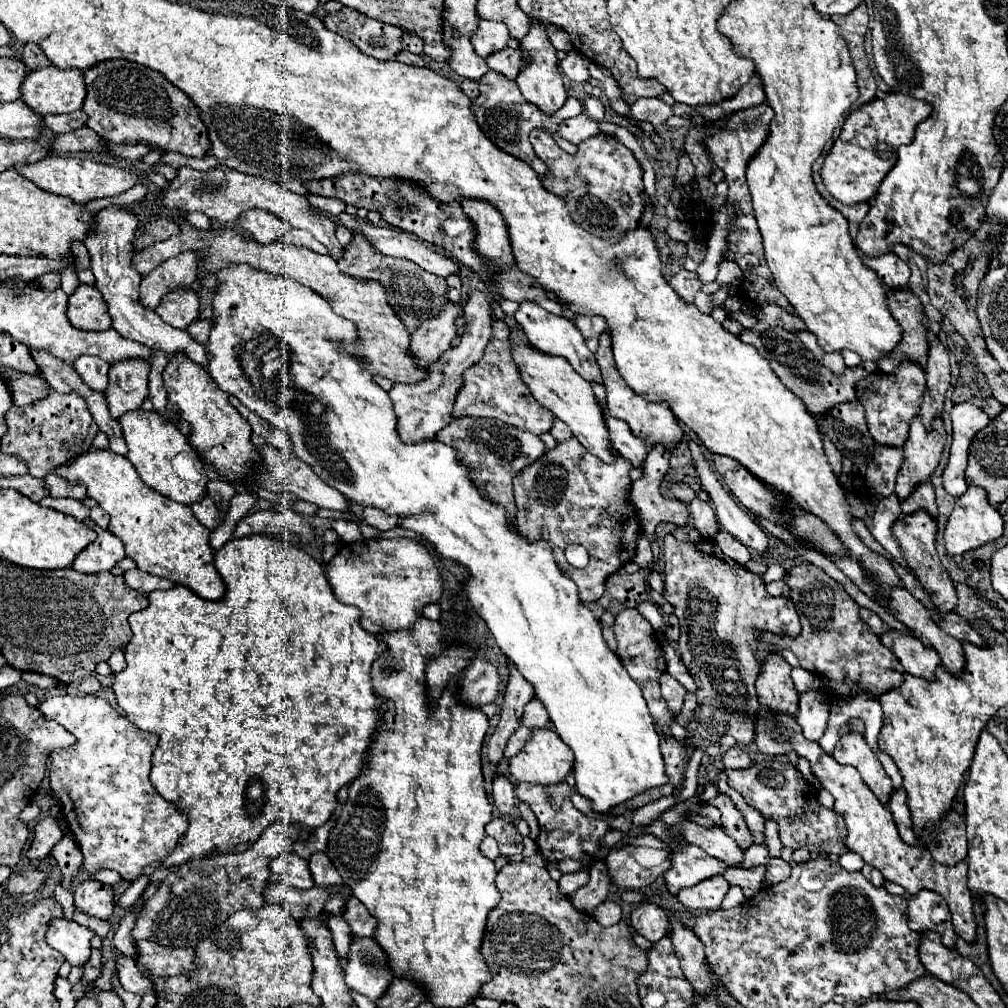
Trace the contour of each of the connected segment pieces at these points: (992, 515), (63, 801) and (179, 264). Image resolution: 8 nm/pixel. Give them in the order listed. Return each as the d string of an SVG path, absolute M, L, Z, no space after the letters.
M970 486L966 490L966 494L962 494L956 504L954 510L948 518L946 530L944 530L944 544L946 544L946 552L950 556L954 554L964 554L968 550L974 550L986 542L992 542L996 538L1002 536L1004 530L1004 520L1000 516L1000 512L996 508L992 508L986 500L986 492L980 486Z
M50 696L38 704L38 710L46 720L56 720L76 736L74 746L50 754L50 790L82 850L82 870L90 876L100 870L116 870L122 880L132 884L146 868L158 866L160 860L170 856L188 828L184 812L176 810L176 804L168 804L168 800L164 800L150 784L152 752L158 744L156 734L138 730L100 696Z
M182 252L160 264L160 268L148 272L140 284L140 302L146 308L156 308L164 294L174 286L192 286L198 272L196 252Z

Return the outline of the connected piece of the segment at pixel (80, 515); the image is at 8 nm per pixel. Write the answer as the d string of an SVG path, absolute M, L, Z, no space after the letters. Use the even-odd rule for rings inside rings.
M46 496L46 498L40 500L40 504L42 506L48 506L48 508L54 508L58 512L70 514L76 520L84 520L90 514L90 508L86 508L82 502L78 502L74 498L52 498L52 496Z

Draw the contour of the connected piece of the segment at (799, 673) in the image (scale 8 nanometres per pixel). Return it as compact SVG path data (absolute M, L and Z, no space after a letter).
M794 668L792 670L792 678L796 684L798 692L806 692L806 690L820 690L820 678L814 676L812 672L804 670L804 668Z

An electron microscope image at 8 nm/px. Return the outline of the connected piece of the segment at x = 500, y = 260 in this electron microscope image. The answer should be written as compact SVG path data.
M464 198L460 204L464 214L476 224L476 250L496 264L510 266L514 256L508 228L504 224L504 216L500 216L500 210L486 200L476 198Z

